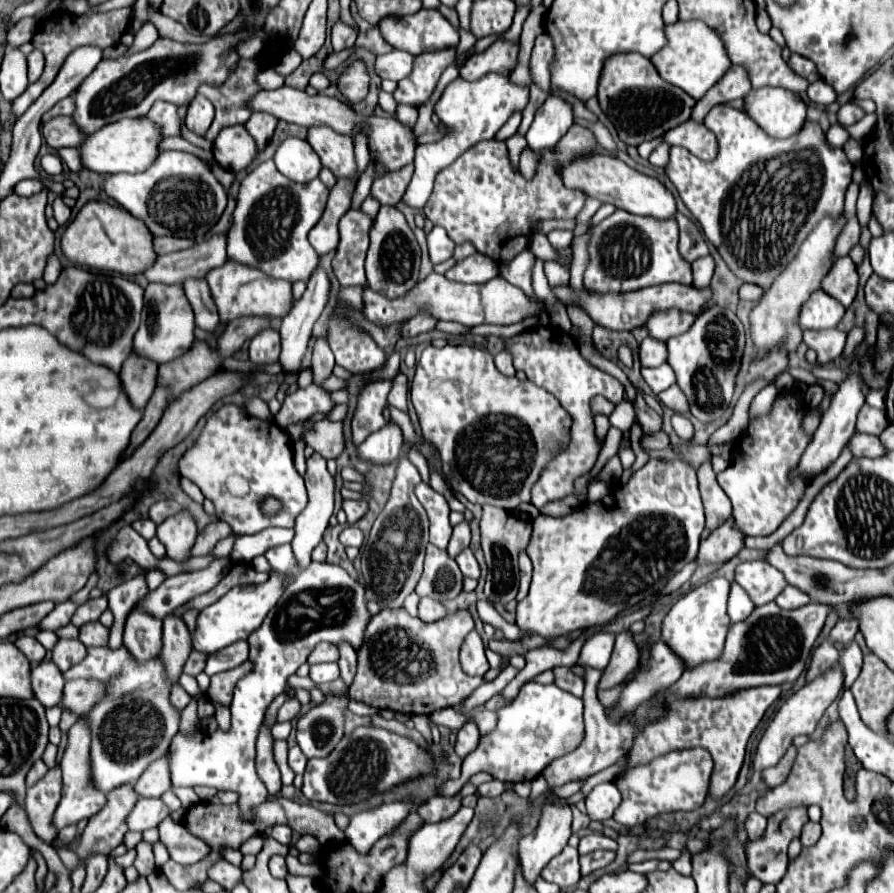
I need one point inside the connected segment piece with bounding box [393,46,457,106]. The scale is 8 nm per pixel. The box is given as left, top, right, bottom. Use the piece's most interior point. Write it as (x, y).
(415, 89)

